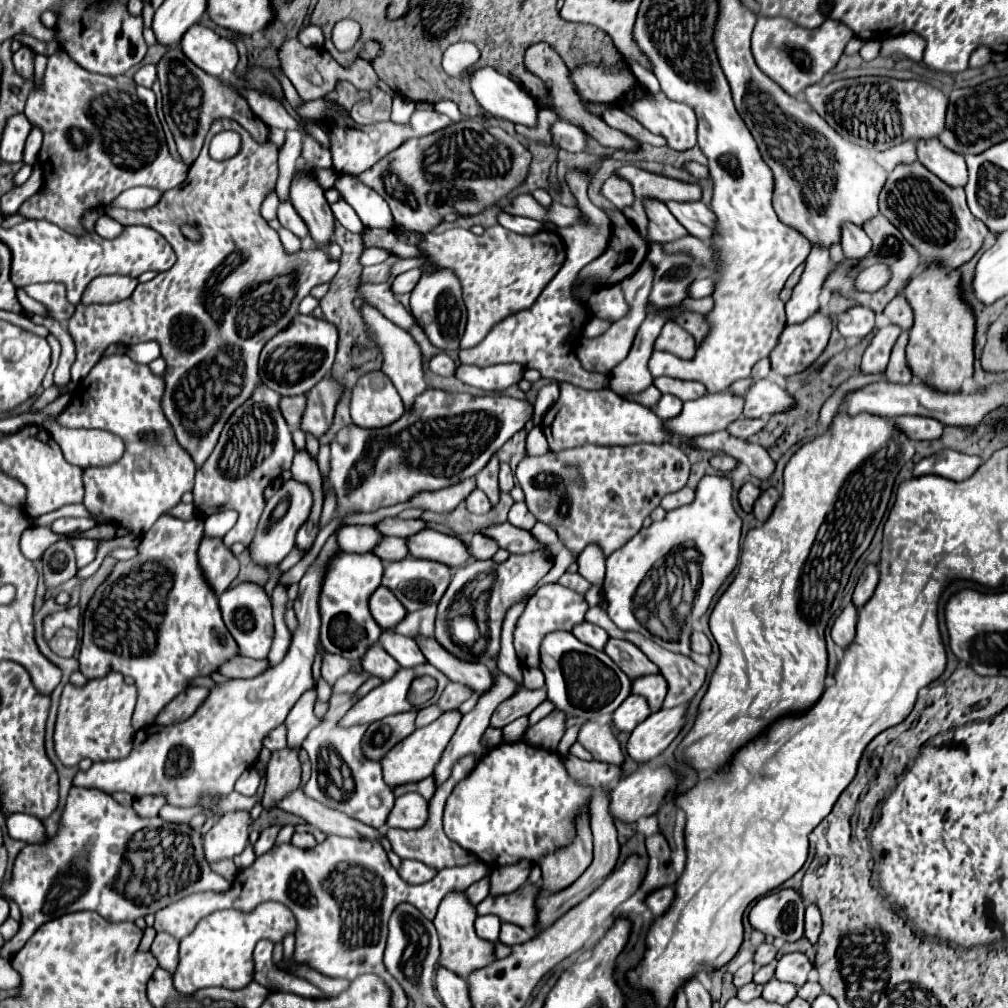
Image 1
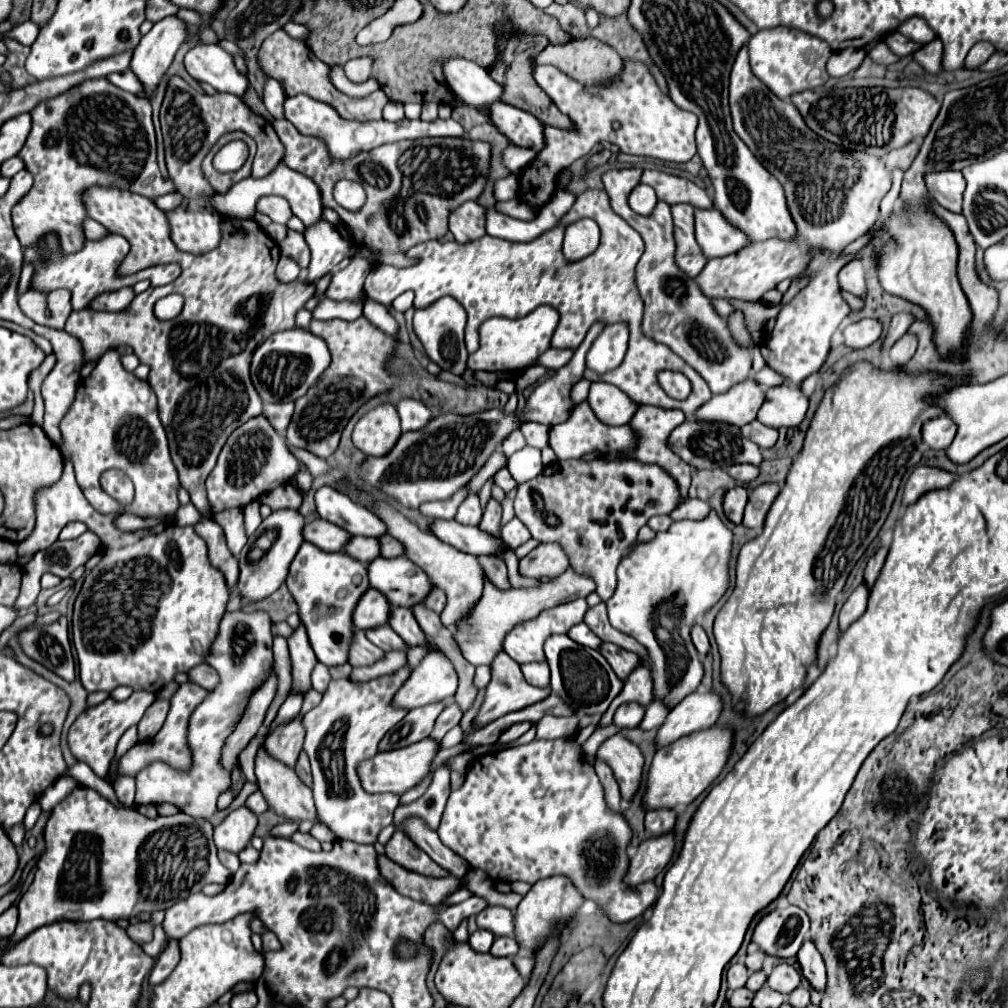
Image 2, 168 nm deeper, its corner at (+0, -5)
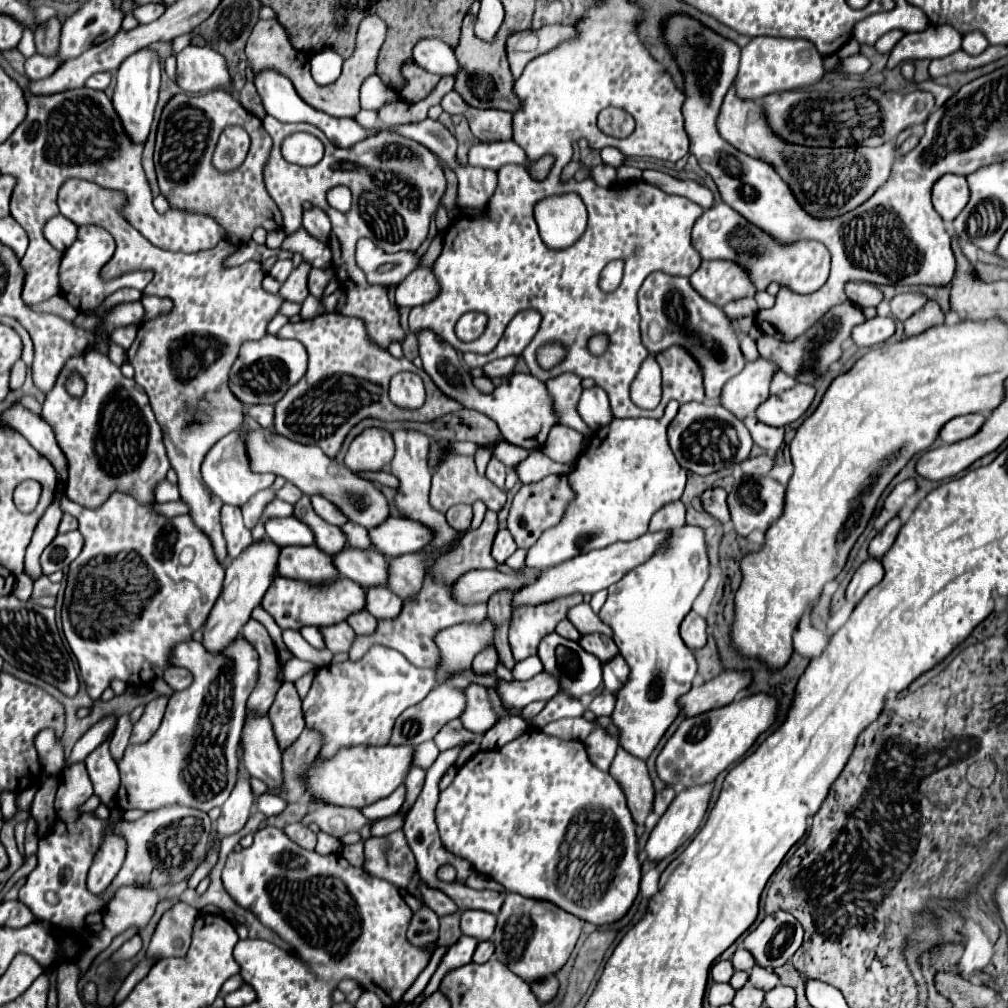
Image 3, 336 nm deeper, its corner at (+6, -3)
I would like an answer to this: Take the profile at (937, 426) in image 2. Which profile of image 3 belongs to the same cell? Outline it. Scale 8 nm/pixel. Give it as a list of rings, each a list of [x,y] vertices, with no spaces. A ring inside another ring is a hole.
[[[969,413],[969,415],[955,417],[949,423],[945,423],[945,427],[939,431],[939,441],[941,443],[955,443],[961,439],[967,439],[979,431],[983,421],[985,421],[983,413]]]

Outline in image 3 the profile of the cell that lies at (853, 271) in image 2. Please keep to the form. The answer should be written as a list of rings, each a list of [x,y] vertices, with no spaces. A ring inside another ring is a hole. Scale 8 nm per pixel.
[[[849,281],[849,283],[845,283],[845,293],[847,293],[847,297],[853,303],[857,303],[861,307],[875,307],[883,299],[883,293],[879,291],[877,285],[873,285],[873,283],[861,283],[861,281]]]

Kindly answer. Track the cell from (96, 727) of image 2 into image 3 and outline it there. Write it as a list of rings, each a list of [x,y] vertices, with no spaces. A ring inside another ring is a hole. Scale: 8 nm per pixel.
[[[111,735],[101,745],[97,745],[97,749],[91,751],[85,759],[93,789],[101,797],[101,803],[105,805],[115,799],[115,793],[119,787],[119,769],[109,755],[109,741],[111,741]]]

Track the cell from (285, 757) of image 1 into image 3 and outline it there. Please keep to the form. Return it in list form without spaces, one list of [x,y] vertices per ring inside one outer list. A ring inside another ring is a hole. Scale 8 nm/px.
[[[283,683],[279,687],[267,717],[273,725],[273,733],[281,749],[287,749],[297,741],[297,737],[305,729],[305,719],[301,711],[301,699],[293,683]]]

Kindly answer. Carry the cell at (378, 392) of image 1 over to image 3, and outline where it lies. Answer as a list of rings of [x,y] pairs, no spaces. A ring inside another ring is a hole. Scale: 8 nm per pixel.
[[[367,427],[351,441],[345,465],[351,471],[379,471],[391,463],[393,451],[393,437],[387,429]]]

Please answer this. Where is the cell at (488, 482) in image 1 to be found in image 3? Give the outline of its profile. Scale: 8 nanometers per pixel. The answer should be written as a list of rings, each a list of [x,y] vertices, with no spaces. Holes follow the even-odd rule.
[[[487,511],[483,523],[477,529],[467,531],[453,551],[445,553],[429,569],[431,579],[441,583],[453,583],[461,573],[469,569],[497,569],[499,563],[491,555],[493,537],[497,533],[497,513]]]

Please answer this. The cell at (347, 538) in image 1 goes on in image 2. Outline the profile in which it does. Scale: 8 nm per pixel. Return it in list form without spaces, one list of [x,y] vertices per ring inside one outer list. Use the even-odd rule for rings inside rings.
[[[319,517],[307,519],[303,527],[303,539],[323,551],[343,551],[343,541],[347,541],[347,537],[351,535]]]

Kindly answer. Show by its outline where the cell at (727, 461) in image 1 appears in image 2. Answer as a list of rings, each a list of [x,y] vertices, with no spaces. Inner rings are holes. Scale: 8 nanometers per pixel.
[[[741,463],[741,465],[733,465],[729,469],[729,475],[741,483],[749,483],[753,479],[757,479],[759,475],[759,467],[757,465],[749,465],[749,463]]]

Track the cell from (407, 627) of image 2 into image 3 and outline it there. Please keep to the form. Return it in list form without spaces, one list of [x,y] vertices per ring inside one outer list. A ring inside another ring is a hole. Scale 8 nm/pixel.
[[[373,587],[367,589],[367,605],[365,609],[379,621],[383,619],[397,619],[397,615],[401,613],[403,601],[393,595],[393,591],[389,587]]]

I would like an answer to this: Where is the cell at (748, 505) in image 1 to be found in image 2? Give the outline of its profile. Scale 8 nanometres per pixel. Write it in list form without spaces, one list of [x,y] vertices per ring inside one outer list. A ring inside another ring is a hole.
[[[743,487],[727,489],[727,493],[723,495],[723,511],[725,511],[725,517],[731,523],[739,525],[741,519],[743,519],[745,503],[747,503],[747,489],[743,489]]]

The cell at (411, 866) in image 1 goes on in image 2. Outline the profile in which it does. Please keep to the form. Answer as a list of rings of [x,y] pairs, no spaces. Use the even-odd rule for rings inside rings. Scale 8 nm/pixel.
[[[379,855],[377,865],[383,879],[389,881],[397,893],[427,905],[439,905],[447,895],[455,893],[461,887],[461,881],[451,875],[443,879],[433,879],[433,877],[419,877],[417,873],[407,873],[407,869],[399,869],[399,865],[387,861],[385,855]]]

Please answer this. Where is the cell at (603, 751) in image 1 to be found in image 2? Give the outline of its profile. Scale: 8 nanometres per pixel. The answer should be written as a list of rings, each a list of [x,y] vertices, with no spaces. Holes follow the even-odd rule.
[[[615,735],[599,747],[597,757],[603,757],[603,761],[611,765],[615,779],[621,787],[621,797],[625,801],[631,801],[639,791],[643,765],[645,765],[645,759],[639,747],[629,739],[625,739],[623,735]]]

